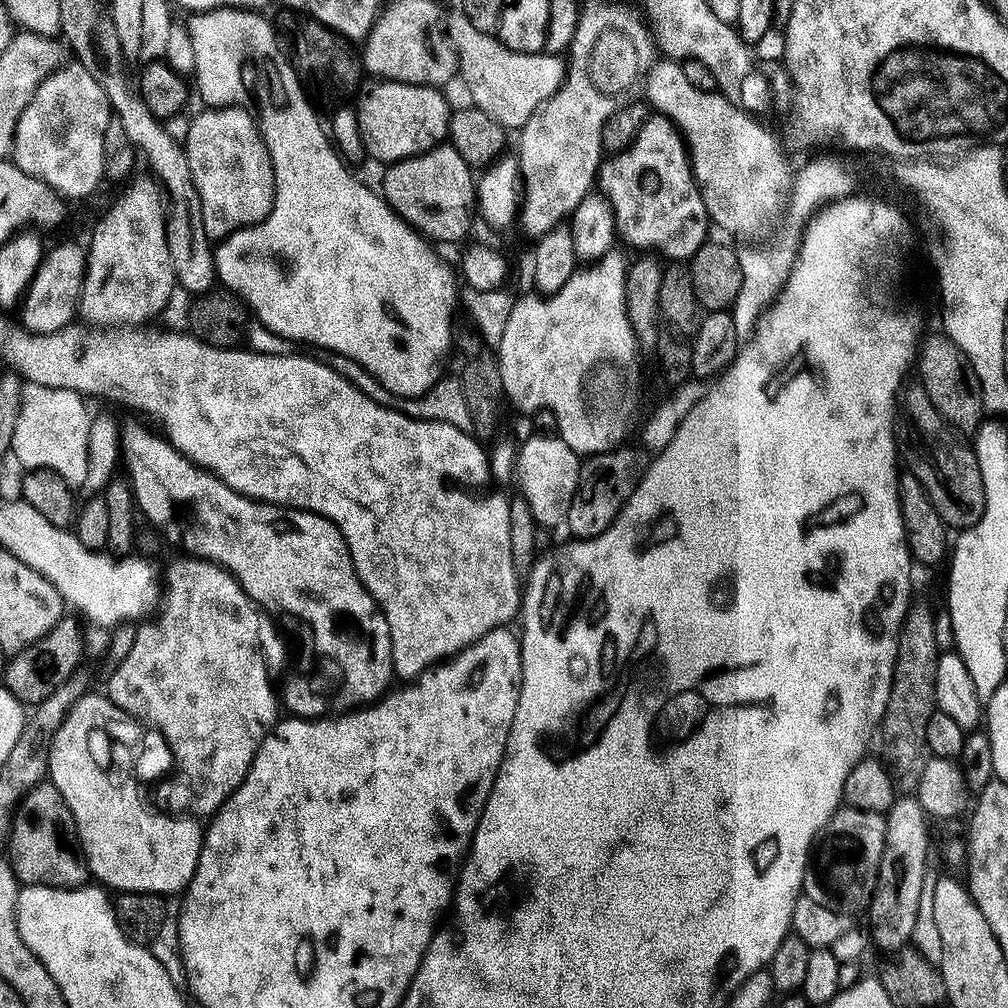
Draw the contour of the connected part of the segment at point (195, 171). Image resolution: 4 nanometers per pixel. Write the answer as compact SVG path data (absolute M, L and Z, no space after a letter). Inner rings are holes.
M235 106L205 107L203 111L189 122L188 133L182 136L182 147L200 199L202 226L209 241L219 242L231 232L264 220L272 209L276 187L272 163L252 116Z

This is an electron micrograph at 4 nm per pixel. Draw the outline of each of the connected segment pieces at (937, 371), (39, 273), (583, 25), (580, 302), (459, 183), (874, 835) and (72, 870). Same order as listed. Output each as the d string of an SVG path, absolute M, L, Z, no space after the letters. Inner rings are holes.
M937 334L921 343L918 349L918 372L919 368L919 387L924 389L930 402L934 402L934 410L942 414L948 427L960 434L975 433L975 428L986 420L986 413L978 374L974 374L974 366L970 366L966 354L962 354L962 350L948 336Z
M60 244L49 252L47 249L38 270L32 276L32 281L28 283L28 291L22 297L19 323L27 331L38 336L69 327L78 304L80 282L84 278L85 267L86 252L83 247L79 248L76 244Z
M592 4L581 11L578 30L566 60L563 86L519 129L522 199L518 224L531 238L545 236L550 230L561 227L585 196L593 191L602 163L602 130L613 114L637 99L636 91L639 88L641 91L652 65L657 63L658 48L653 33L645 17L633 8L624 4Z
M613 250L600 260L581 267L557 292L517 299L498 349L503 395L507 399L509 396L520 410L552 411L560 439L584 458L621 447L638 424L642 345L626 314L624 283L628 266L629 261L624 260L623 254Z
M451 143L437 144L429 152L419 152L404 160L389 163L384 172L382 195L407 224L429 241L445 240L452 244L472 228L476 204L474 169L458 154Z
M847 806L837 808L836 813L828 819L828 825L815 841L814 854L808 857L808 865L804 871L803 895L814 898L818 906L826 906L830 910L849 914L863 913L872 902L885 842L886 819L881 813L867 812Z
M51 782L34 785L17 804L6 845L6 859L12 866L12 873L24 886L41 884L47 888L78 888L87 885L90 880L88 862L84 859L79 839L74 835L70 810L66 807L62 810L64 840L60 840L60 836L52 836L52 824L48 824L48 808L52 808L52 804L64 805L64 800Z

